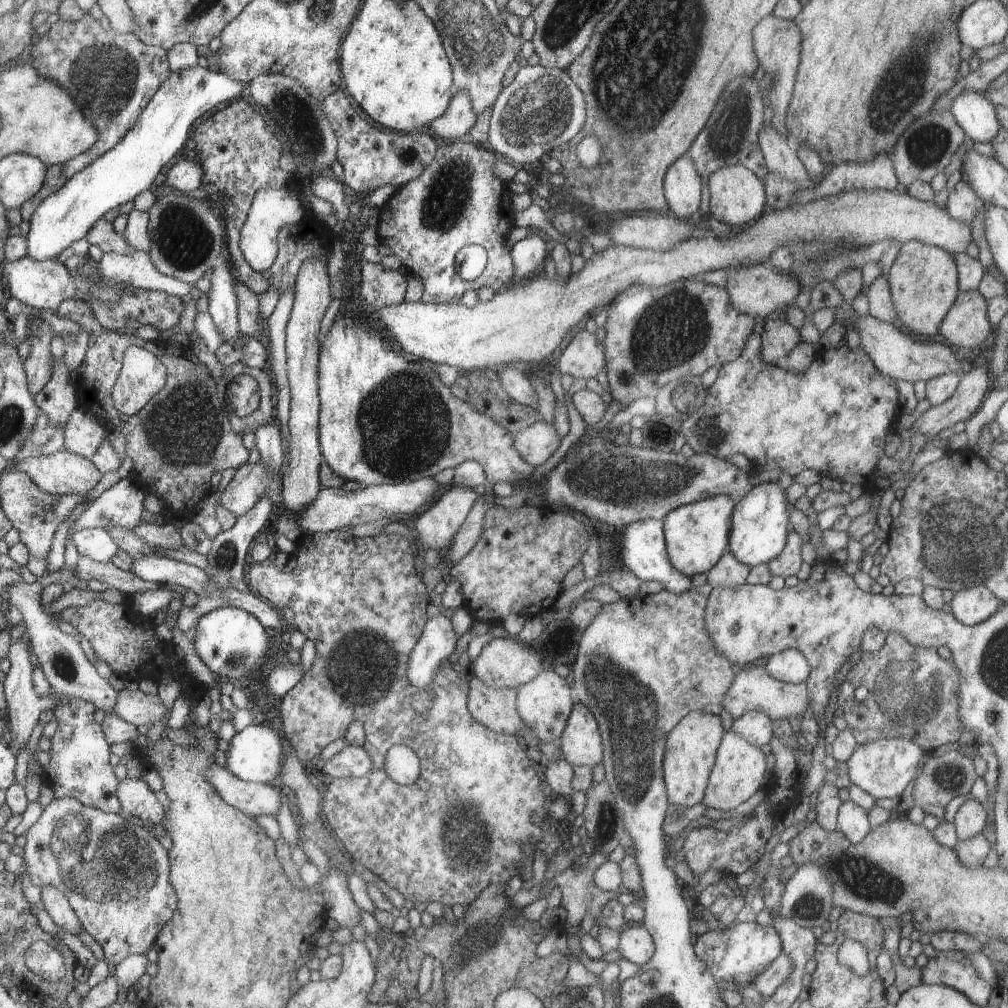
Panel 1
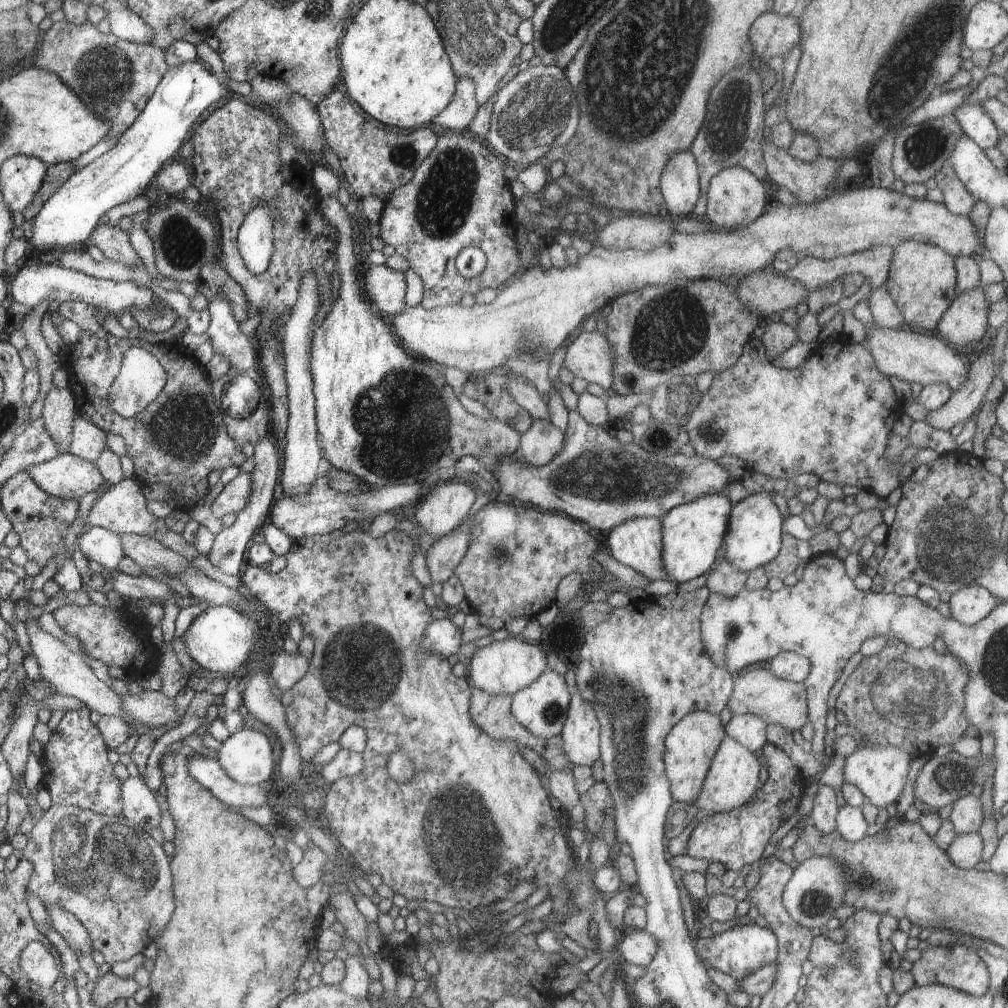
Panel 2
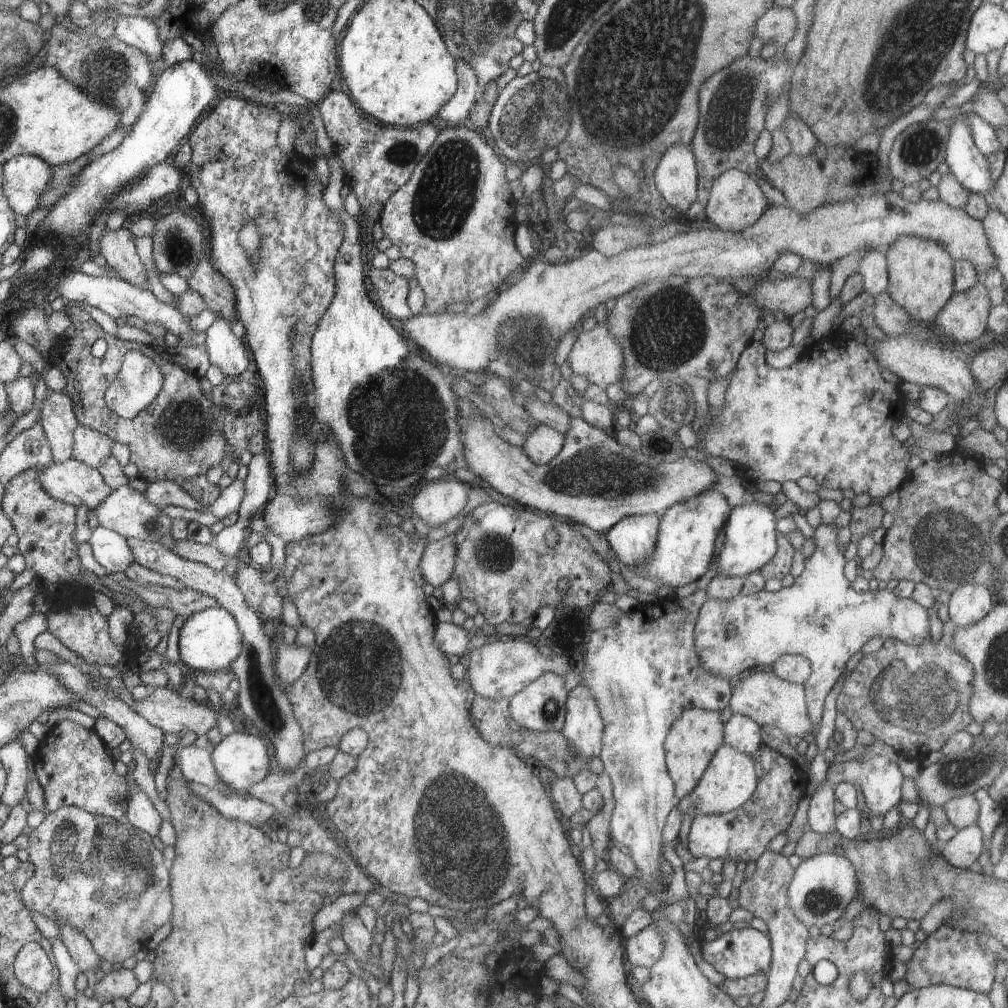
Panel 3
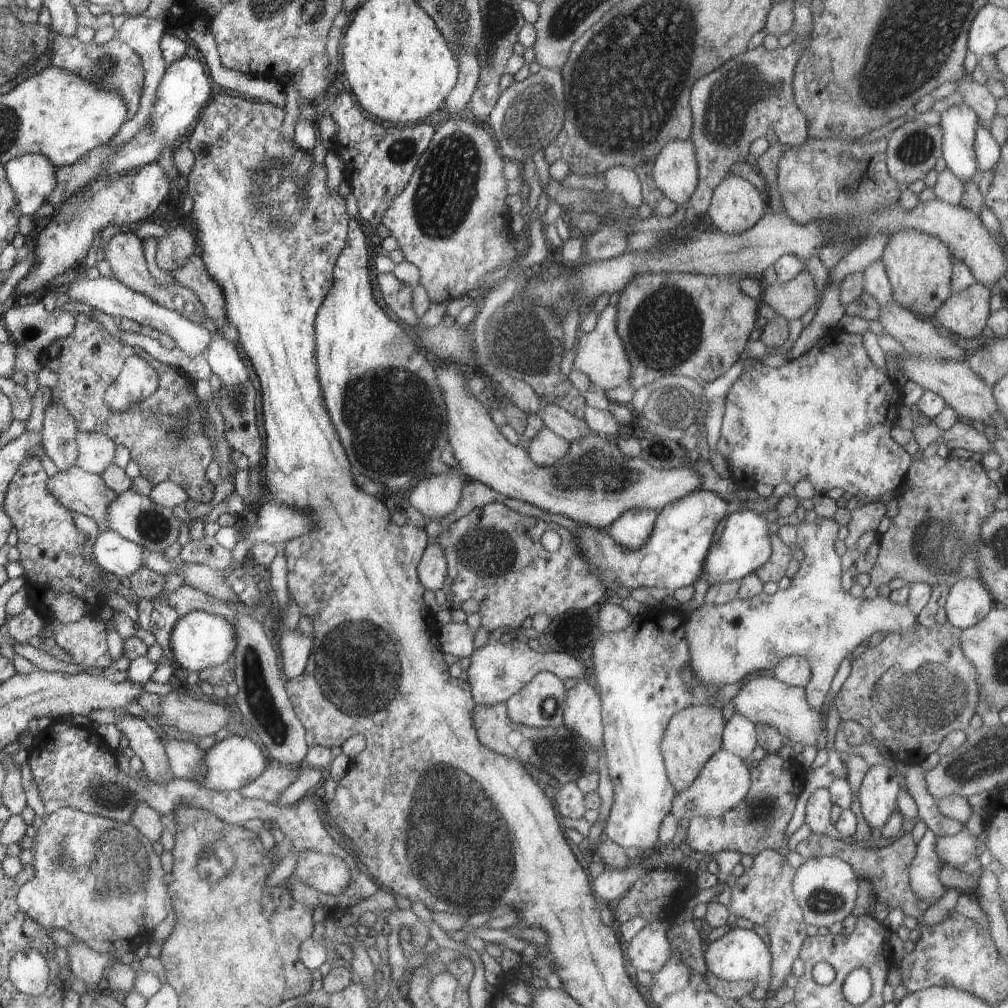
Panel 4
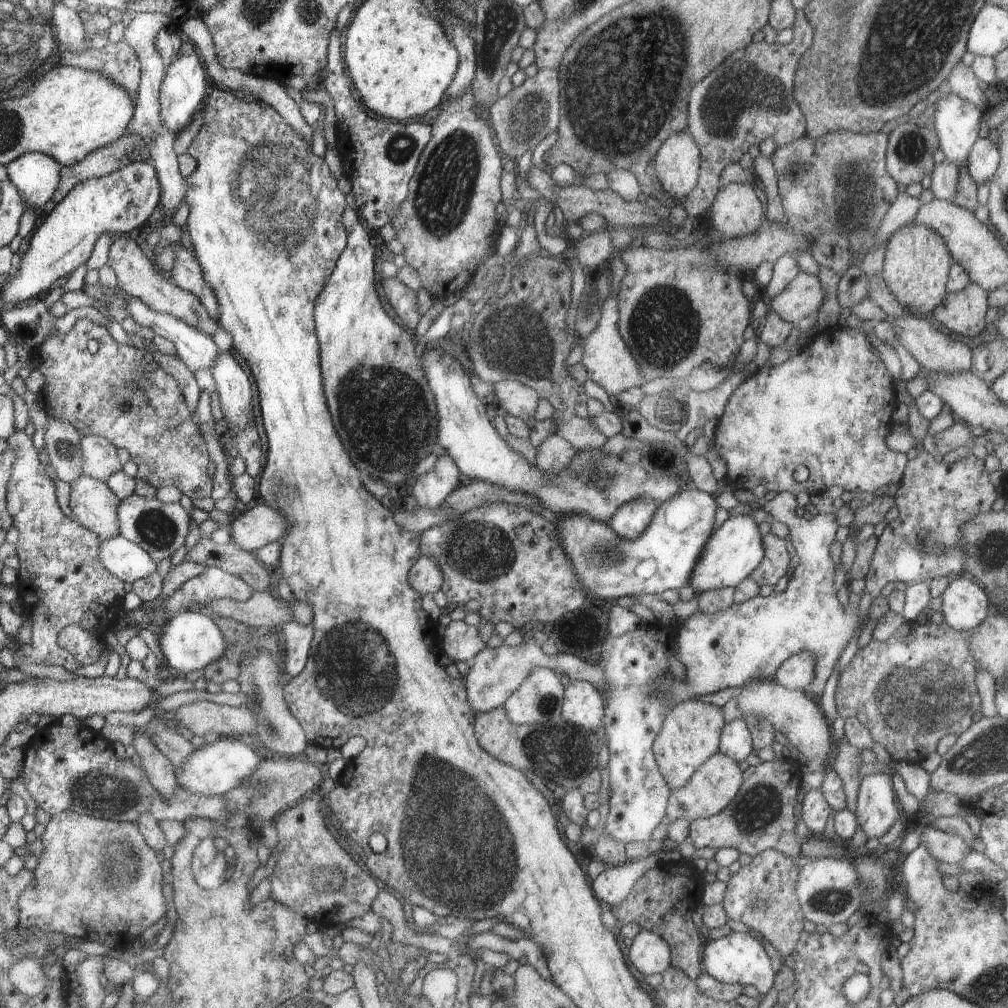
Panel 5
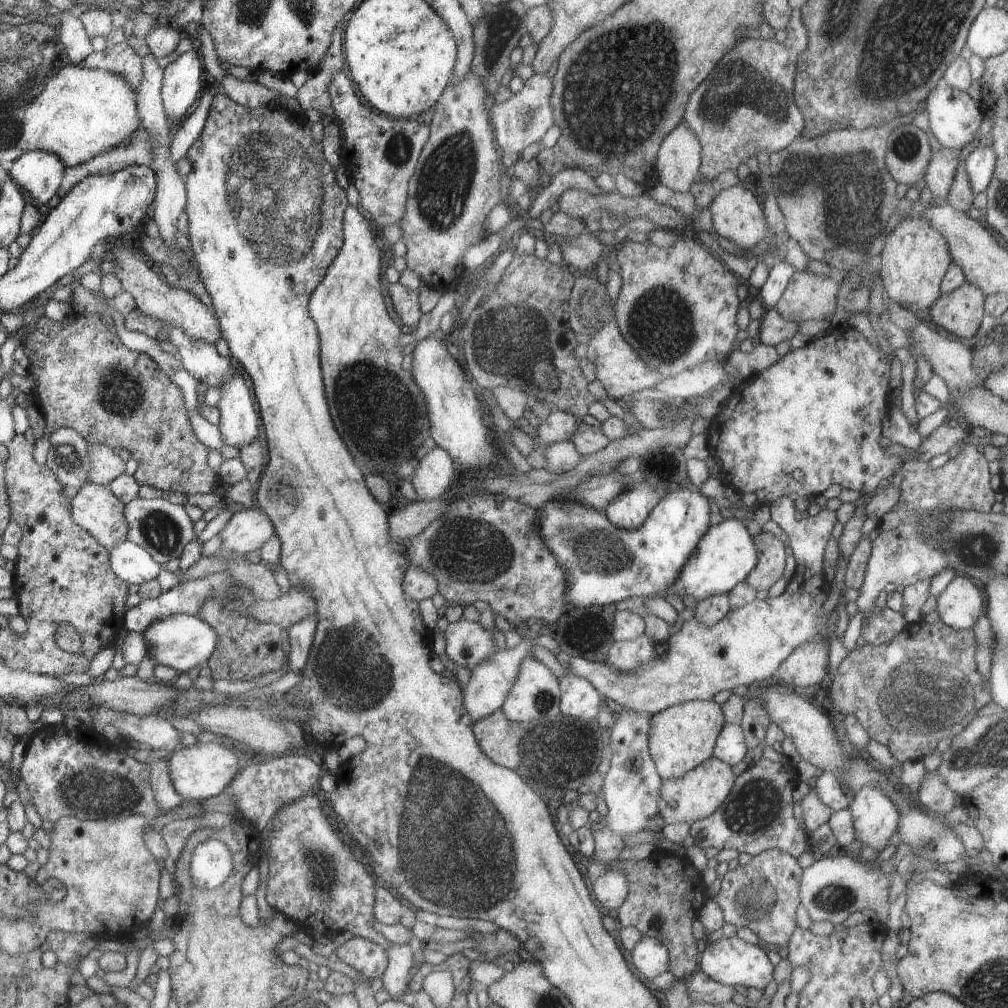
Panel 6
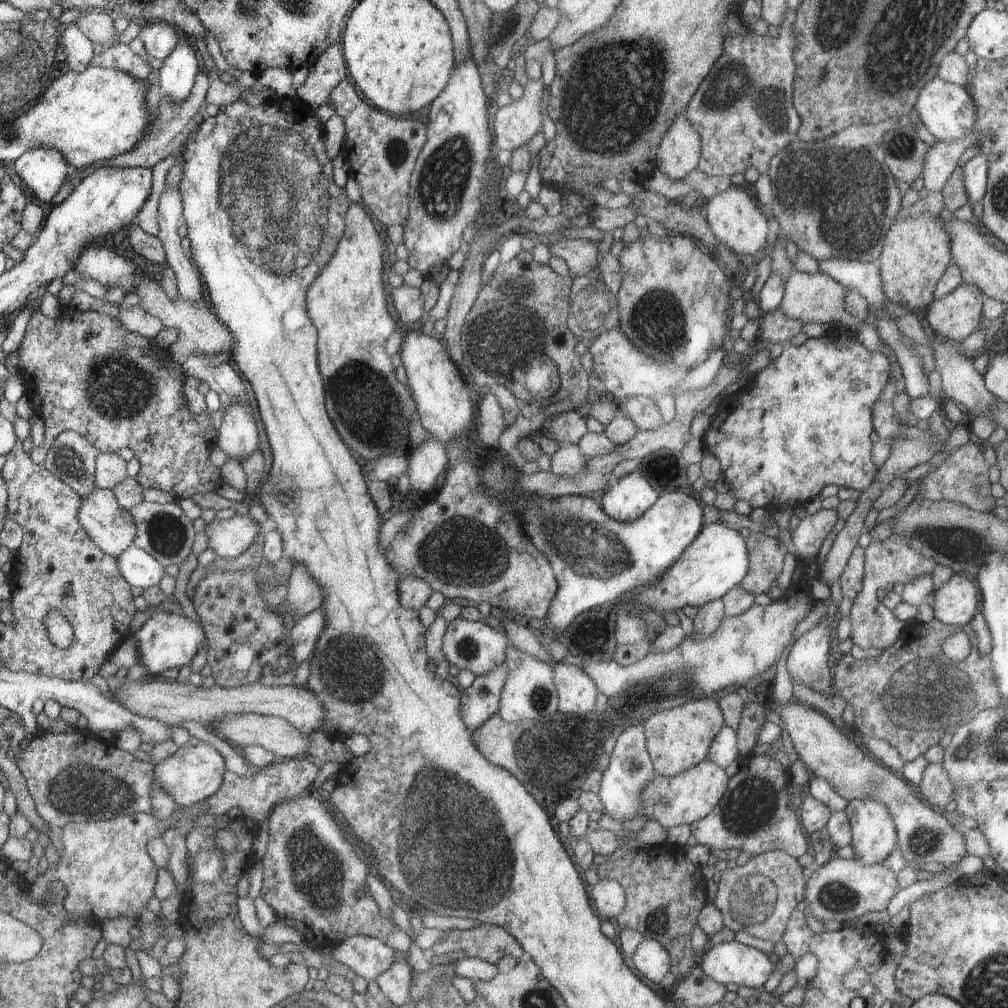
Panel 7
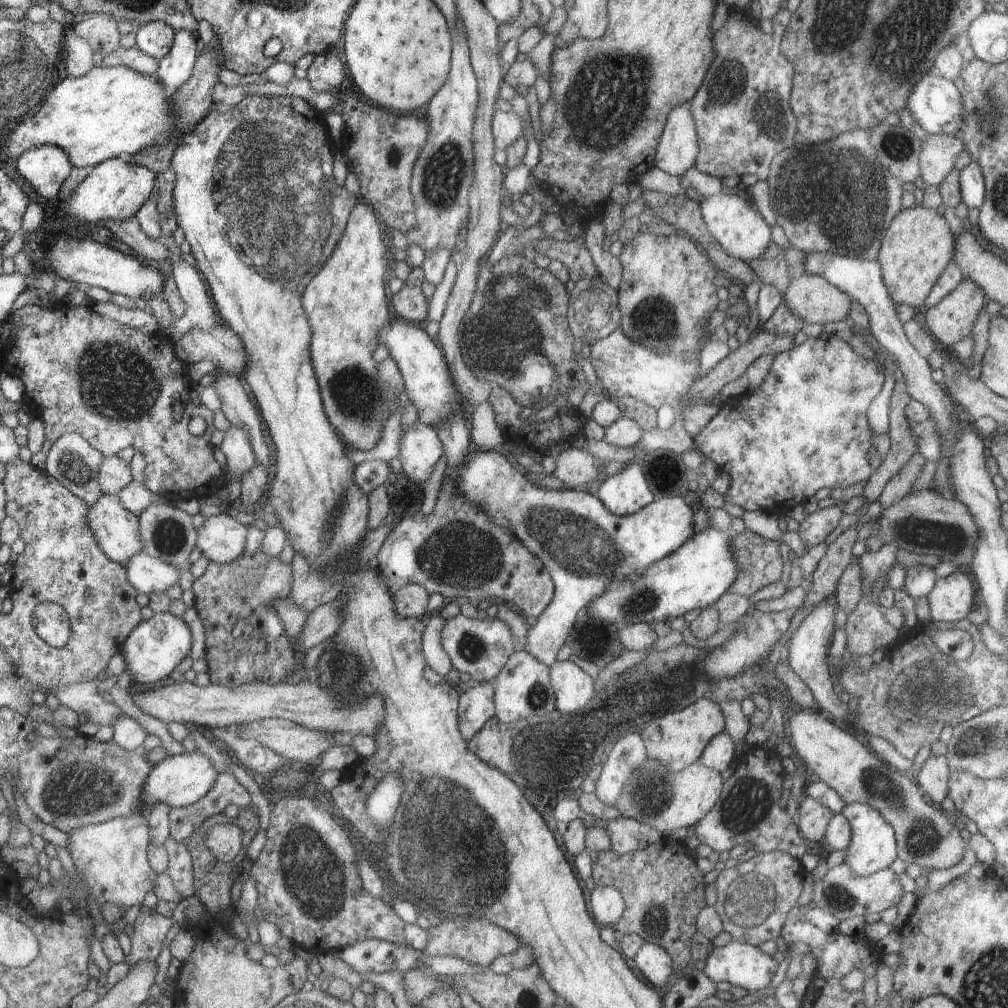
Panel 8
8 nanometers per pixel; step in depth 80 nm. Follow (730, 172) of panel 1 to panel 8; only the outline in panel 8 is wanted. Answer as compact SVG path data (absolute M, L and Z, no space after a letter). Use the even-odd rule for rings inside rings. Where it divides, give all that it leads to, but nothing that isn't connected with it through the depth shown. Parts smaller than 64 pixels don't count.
M741 189L724 190L716 196L701 198L699 200L702 219L712 237L720 244L720 247L739 260L750 262L760 259L766 252L768 245L773 241L772 228L764 221L764 218L755 210L752 204L744 200Z

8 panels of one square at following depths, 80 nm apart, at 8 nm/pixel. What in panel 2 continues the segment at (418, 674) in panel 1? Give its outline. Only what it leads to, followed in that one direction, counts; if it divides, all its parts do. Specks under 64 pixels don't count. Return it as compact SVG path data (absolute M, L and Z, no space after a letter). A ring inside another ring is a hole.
M434 619L430 623L423 640L423 651L433 652L448 657L456 654L462 646L462 630L451 619Z

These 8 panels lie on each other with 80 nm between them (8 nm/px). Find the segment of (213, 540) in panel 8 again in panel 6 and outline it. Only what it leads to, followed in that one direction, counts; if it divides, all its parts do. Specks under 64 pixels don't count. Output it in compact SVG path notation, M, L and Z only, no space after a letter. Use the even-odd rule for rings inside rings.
M252 508L234 513L226 528L219 534L222 538L222 550L246 555L272 540L272 536L276 536L276 528L262 510Z

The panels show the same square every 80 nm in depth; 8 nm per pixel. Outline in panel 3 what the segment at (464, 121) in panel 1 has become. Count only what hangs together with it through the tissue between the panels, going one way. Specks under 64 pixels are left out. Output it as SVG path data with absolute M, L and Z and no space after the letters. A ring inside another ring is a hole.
M458 59L456 69L457 75L460 77L457 92L437 114L439 118L444 118L448 124L454 127L469 116L482 93L480 78L474 67L468 65L466 61Z

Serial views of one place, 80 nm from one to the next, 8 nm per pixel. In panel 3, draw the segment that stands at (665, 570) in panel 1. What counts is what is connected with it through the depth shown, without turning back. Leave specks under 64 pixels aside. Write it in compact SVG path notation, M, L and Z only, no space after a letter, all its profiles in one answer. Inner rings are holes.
M653 514L630 515L604 532L621 566L634 566L653 556L660 519Z

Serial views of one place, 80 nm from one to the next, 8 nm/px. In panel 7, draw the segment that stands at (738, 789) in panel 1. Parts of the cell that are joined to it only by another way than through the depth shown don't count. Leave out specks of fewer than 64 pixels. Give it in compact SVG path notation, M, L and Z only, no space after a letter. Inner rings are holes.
M707 759L676 776L664 777L656 773L643 795L646 812L642 812L642 815L650 818L650 821L658 822L664 829L675 825L692 825L718 806L726 794L728 780L730 778L724 768Z

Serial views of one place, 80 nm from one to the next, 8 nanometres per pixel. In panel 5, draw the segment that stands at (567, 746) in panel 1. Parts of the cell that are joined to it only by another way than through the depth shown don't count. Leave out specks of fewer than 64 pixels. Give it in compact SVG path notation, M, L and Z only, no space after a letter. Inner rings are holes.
M571 681L566 686L562 718L584 727L600 726L604 716L604 700L594 690L594 685L586 681Z

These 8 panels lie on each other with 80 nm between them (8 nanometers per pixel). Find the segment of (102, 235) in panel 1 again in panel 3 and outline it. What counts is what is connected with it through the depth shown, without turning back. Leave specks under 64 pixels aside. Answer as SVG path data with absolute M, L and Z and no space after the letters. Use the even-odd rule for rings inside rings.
M130 228L105 230L100 240L99 253L106 259L107 266L114 269L121 279L132 286L147 289L146 265L138 254L135 238Z

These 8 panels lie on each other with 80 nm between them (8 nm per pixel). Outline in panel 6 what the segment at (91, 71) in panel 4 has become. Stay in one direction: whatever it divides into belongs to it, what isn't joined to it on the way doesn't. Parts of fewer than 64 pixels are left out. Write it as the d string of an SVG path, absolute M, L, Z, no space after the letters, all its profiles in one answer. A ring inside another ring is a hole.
M124 40L116 45L108 44L102 52L91 53L81 66L96 68L122 76L137 91L144 79L142 58Z

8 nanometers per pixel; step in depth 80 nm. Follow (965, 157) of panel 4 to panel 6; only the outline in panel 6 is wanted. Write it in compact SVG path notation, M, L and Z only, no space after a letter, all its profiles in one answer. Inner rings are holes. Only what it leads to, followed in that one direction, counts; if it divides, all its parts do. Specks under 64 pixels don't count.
M940 83L934 90L930 90L926 98L926 114L930 121L930 133L938 139L942 147L966 154L975 144L974 138L980 130L983 114L980 104L972 100L967 92L960 92Z

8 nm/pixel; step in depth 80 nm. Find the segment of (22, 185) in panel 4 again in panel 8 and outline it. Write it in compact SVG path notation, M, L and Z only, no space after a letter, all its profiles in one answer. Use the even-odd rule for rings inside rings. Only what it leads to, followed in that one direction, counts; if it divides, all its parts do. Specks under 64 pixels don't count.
M38 146L26 150L16 161L14 173L29 182L46 199L56 198L62 183L73 169L69 154L58 146Z

